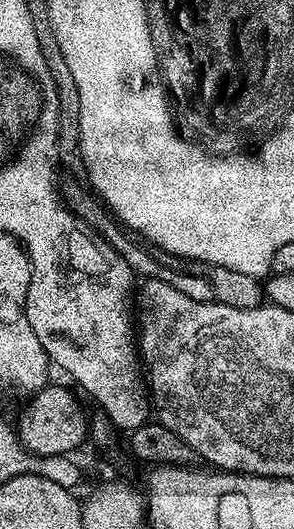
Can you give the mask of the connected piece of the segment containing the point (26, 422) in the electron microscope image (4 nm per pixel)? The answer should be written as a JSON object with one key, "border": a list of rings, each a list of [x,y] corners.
{"border":[[[48,383],[30,397],[17,423],[20,443],[35,456],[63,455],[74,453],[89,436],[89,416],[83,413],[83,404],[63,384]]]}

